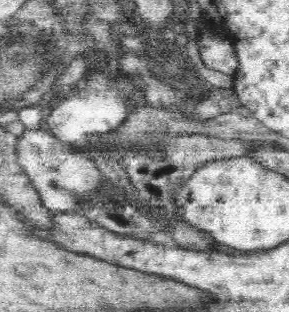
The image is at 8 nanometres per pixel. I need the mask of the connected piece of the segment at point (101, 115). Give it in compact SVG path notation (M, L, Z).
M101 73L95 75L91 75L85 81L85 89L81 89L73 97L65 97L65 101L60 101L42 123L42 127L51 135L74 150L80 148L86 138L93 137L93 133L105 133L117 129L119 123L129 115L127 99L129 93L135 89L135 83L131 81L117 83L115 79L105 79Z

